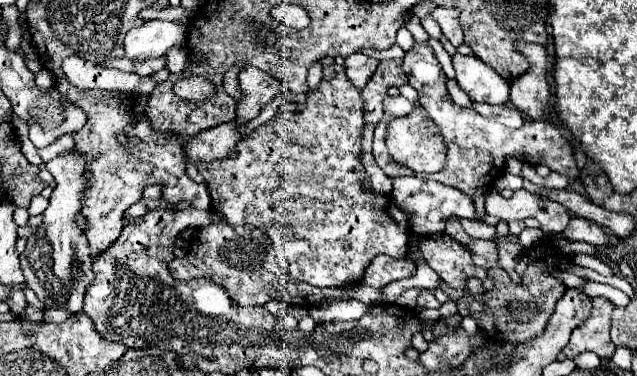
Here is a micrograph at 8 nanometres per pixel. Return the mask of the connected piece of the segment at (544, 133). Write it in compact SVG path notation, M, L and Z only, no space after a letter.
M416 44L414 50L410 50L404 56L404 72L412 74L412 86L418 92L418 102L430 112L432 120L440 128L444 142L448 146L448 162L444 170L432 174L430 178L446 186L458 188L460 192L464 192L474 200L476 194L486 194L492 188L494 180L502 176L504 158L508 155L516 156L518 160L532 166L546 164L550 170L570 178L580 176L572 150L562 134L562 126L544 120L534 120L534 122L525 122L519 129L512 129L492 120L486 120L474 108L456 106L454 100L448 96L446 76L428 44Z

